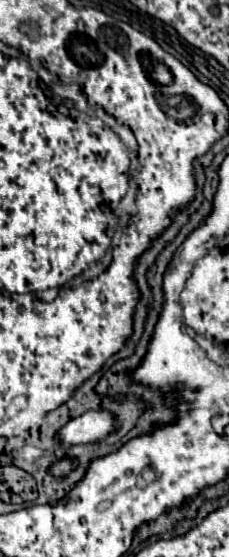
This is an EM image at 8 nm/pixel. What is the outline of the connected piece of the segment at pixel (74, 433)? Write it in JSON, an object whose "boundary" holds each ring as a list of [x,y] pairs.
{"boundary":[[[88,411],[76,419],[72,419],[66,427],[60,429],[58,439],[66,445],[84,445],[84,443],[96,443],[102,437],[106,437],[110,431],[114,431],[116,421],[112,413],[108,411]]]}

